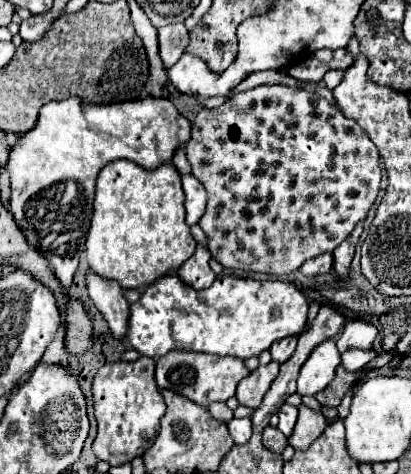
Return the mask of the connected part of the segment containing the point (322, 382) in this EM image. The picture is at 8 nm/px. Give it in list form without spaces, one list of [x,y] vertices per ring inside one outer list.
[[[327,340],[325,344],[319,344],[299,372],[297,394],[315,396],[317,392],[325,390],[335,378],[335,368],[339,366],[339,362],[341,362],[341,354],[335,348],[335,340]]]

